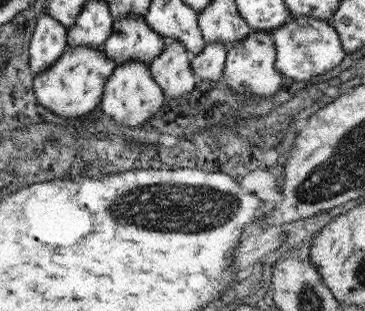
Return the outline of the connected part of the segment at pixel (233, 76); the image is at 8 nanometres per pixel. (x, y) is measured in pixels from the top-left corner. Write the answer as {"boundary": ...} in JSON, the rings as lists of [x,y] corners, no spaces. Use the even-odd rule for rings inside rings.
{"boundary":[[[251,31],[245,39],[237,41],[229,47],[229,59],[225,61],[225,85],[247,103],[259,101],[259,97],[273,95],[281,85],[281,73],[275,69],[275,45],[271,41],[271,33],[267,31]],[[251,99],[251,101],[249,101]]]}

